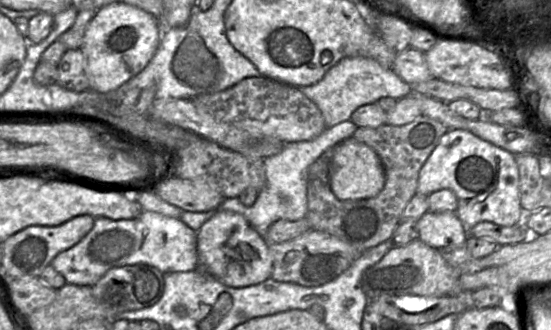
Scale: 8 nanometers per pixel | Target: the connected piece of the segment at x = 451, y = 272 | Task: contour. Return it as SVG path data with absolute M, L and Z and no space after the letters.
M418 239L402 247L393 247L379 262L366 269L361 287L369 300L381 295L454 295L457 294L457 270L443 259L439 250Z

